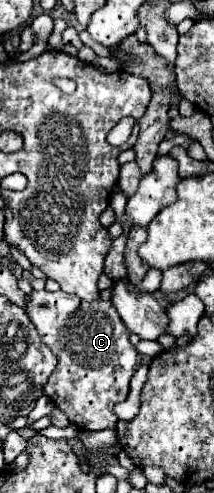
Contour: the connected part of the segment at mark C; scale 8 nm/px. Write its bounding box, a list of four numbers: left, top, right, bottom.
[26,292,140,430]

